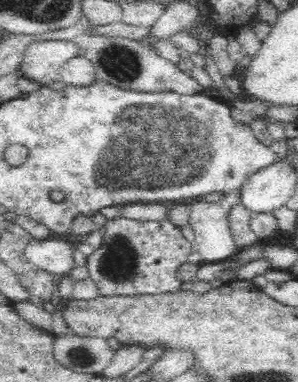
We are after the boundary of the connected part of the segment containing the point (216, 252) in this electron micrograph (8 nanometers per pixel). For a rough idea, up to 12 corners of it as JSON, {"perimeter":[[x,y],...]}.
{"perimeter":[[234,188],[217,202],[194,200],[192,249],[203,264],[232,259],[239,250],[229,212]]}

